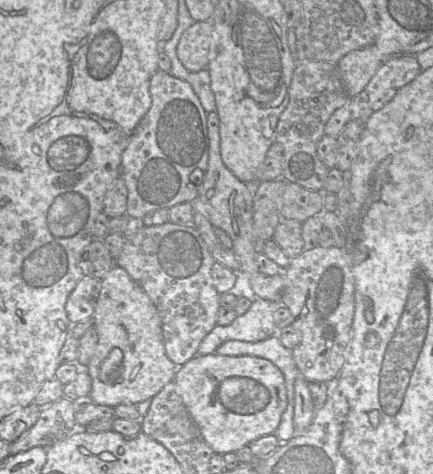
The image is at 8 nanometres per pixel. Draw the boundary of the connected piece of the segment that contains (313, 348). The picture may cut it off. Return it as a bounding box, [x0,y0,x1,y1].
[281,246,354,383]

